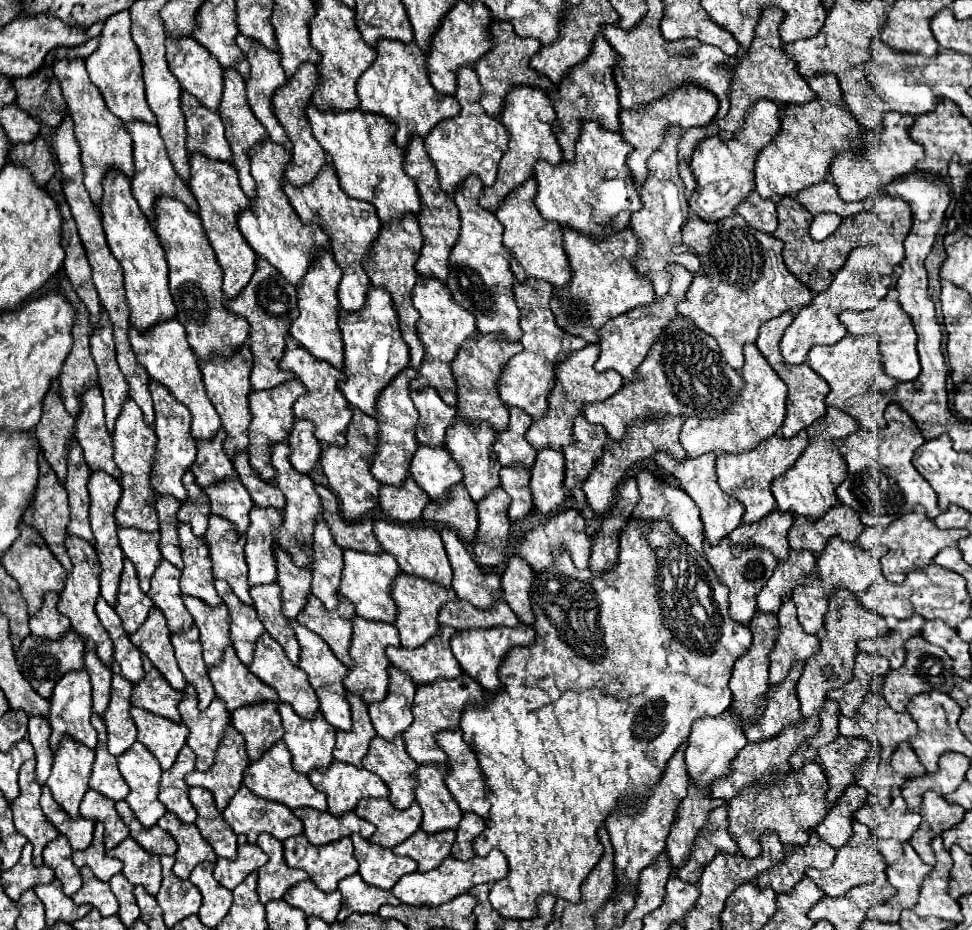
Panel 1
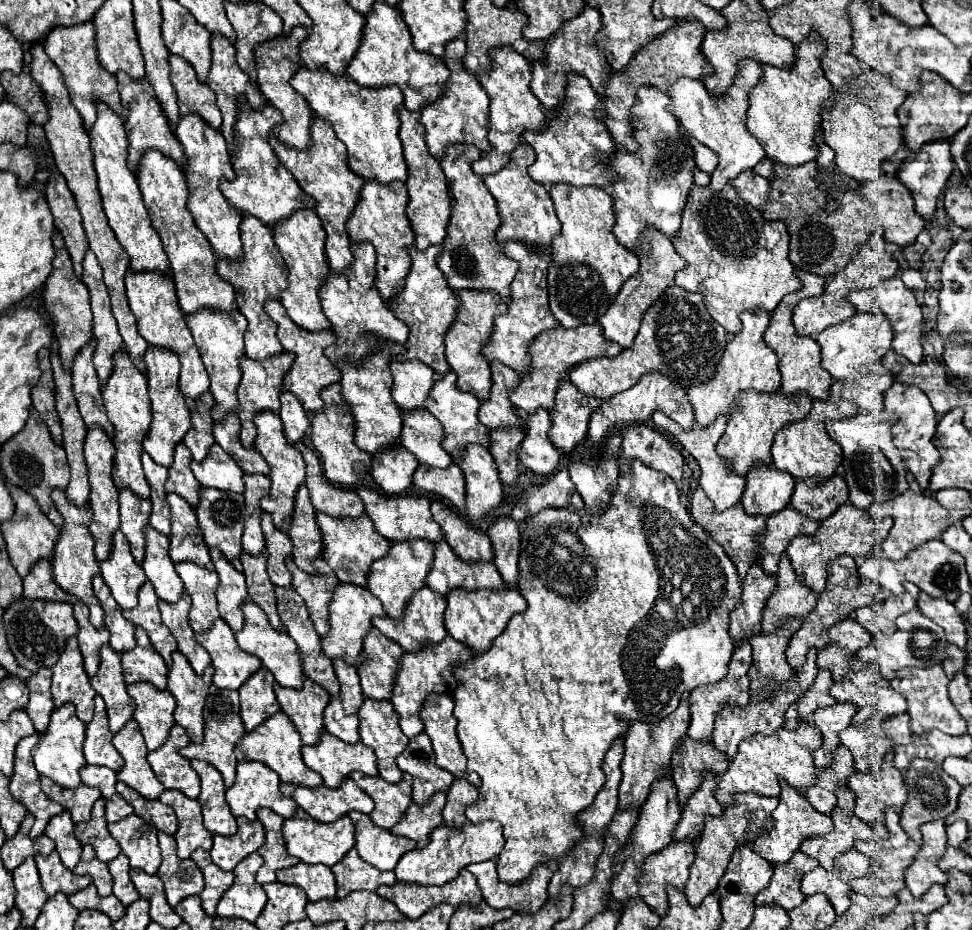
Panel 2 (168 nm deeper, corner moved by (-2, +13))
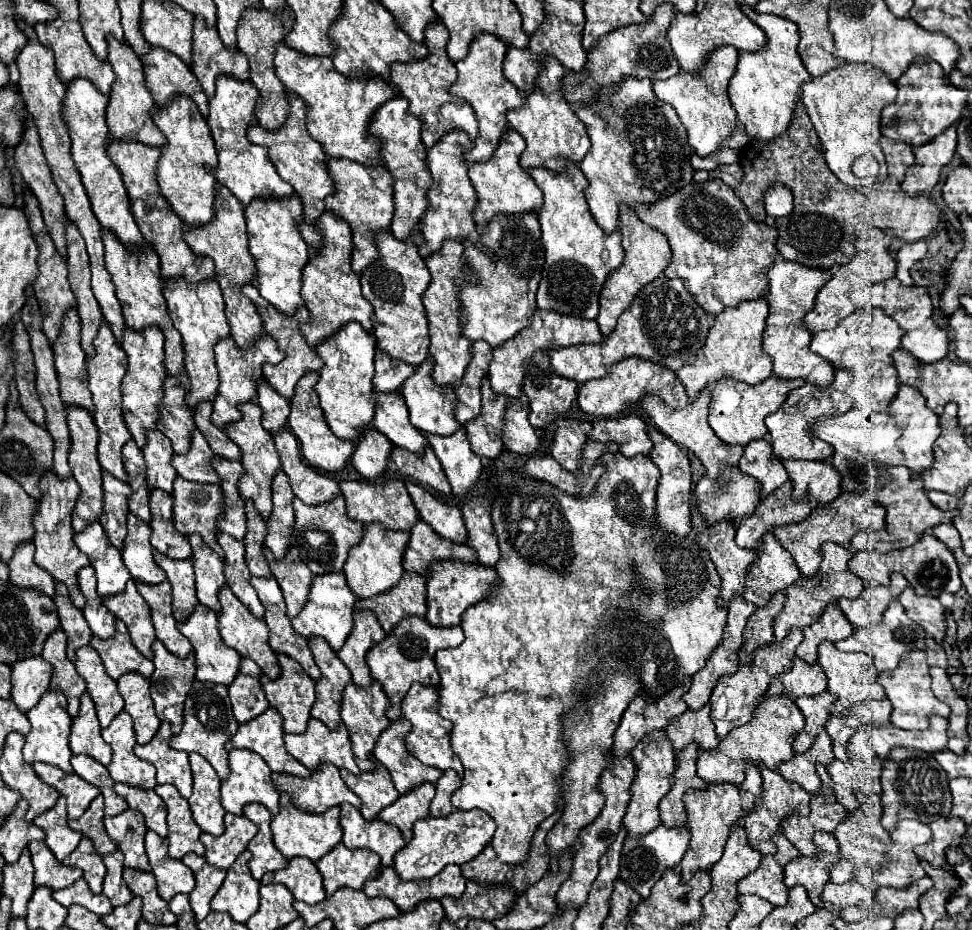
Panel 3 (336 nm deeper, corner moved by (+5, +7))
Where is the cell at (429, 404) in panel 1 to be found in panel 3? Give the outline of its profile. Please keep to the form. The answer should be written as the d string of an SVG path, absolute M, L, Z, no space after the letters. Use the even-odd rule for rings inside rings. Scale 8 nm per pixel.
M375 352L375 376L373 386L377 392L383 394L397 394L403 388L403 382L415 372L411 364L405 364L401 360L391 360L383 352Z

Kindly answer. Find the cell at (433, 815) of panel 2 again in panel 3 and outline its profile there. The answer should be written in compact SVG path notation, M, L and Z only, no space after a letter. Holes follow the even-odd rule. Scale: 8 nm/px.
M421 784L415 790L411 790L409 794L399 796L395 804L381 810L379 820L397 826L401 830L405 842L411 842L413 822L429 816L429 804L431 804L433 796L435 796L435 786L433 784Z

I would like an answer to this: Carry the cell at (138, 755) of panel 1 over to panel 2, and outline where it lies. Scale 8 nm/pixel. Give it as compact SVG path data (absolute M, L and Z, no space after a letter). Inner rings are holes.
M136 720L126 722L120 728L120 732L114 734L112 744L124 758L124 766L116 774L118 780L126 782L130 788L140 792L142 796L148 796L150 800L158 798L164 792L164 784L154 776L146 760L148 748L144 746L144 738L138 728L138 722Z

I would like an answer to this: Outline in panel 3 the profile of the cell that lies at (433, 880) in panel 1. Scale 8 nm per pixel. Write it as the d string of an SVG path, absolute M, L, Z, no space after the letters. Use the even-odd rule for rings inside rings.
M469 810L469 812L453 812L447 818L425 818L415 822L413 840L395 854L395 870L403 880L429 880L439 874L447 864L465 864L475 858L493 838L495 822L483 810Z

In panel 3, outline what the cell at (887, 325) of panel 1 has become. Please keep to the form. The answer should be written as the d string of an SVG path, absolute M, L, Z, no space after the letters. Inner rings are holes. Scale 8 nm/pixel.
M891 278L887 282L871 284L863 290L853 290L851 292L851 302L855 302L855 310L867 310L867 308L881 308L889 318L893 318L899 328L905 330L905 336L901 338L901 348L907 350L913 358L917 358L923 364L933 364L937 360L943 360L949 352L949 340L945 330L937 328L935 322L931 320L933 306L931 298L925 288L921 286L901 286L899 280Z

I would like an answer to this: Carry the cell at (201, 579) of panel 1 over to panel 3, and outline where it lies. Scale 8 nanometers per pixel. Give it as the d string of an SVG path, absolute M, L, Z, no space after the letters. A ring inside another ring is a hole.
M153 490L151 492L151 544L157 552L183 560L191 558L191 544L183 534L179 534L173 526L173 498L163 492L163 490Z

